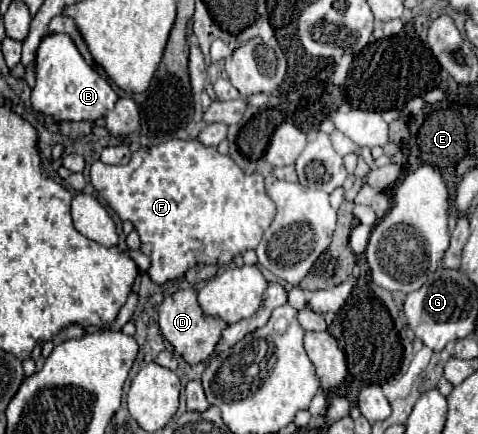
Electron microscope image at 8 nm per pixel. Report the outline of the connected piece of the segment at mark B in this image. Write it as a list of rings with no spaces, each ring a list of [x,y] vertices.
[[[50,33],[36,51],[36,87],[32,89],[32,107],[60,121],[96,121],[104,117],[118,101],[118,95],[80,55],[66,33]]]

